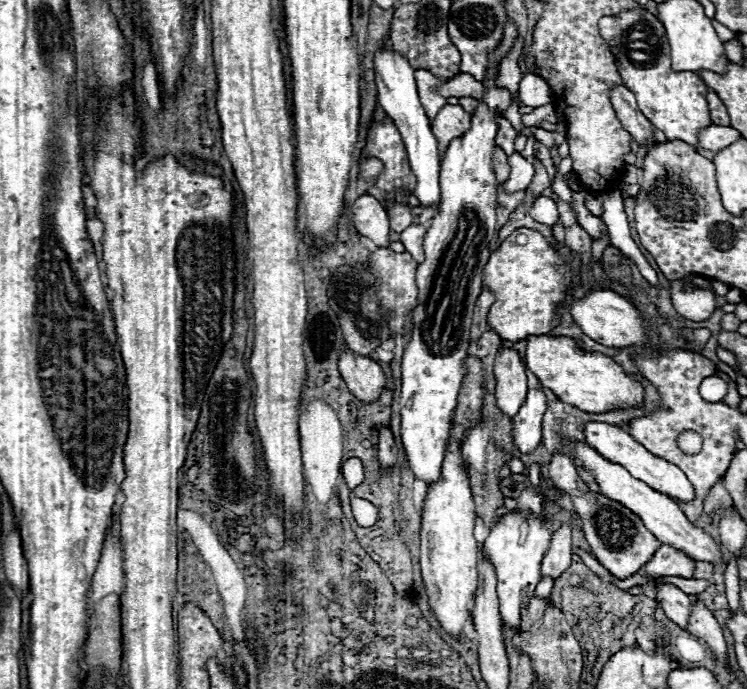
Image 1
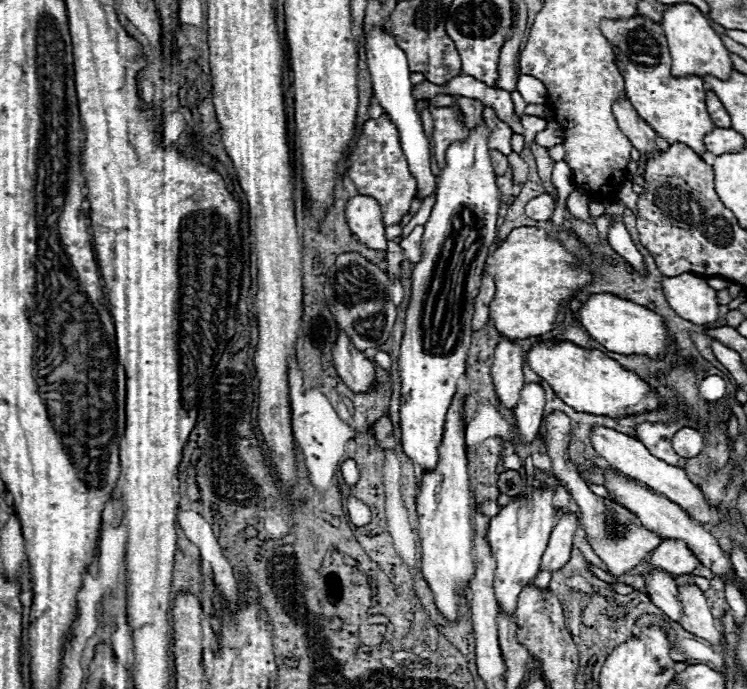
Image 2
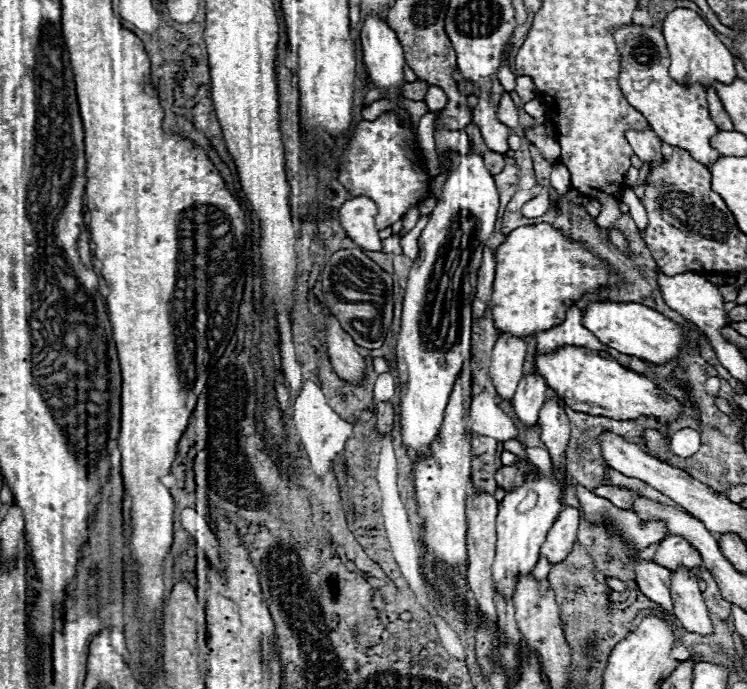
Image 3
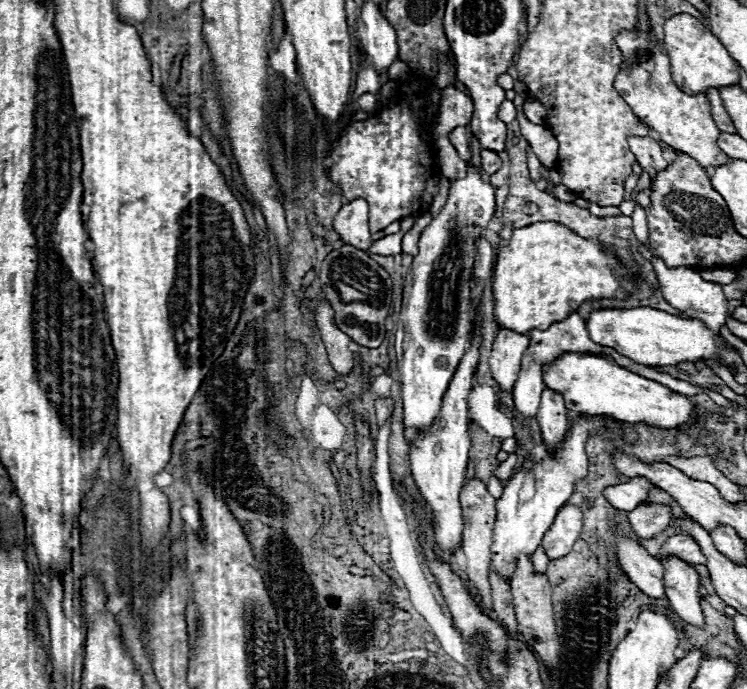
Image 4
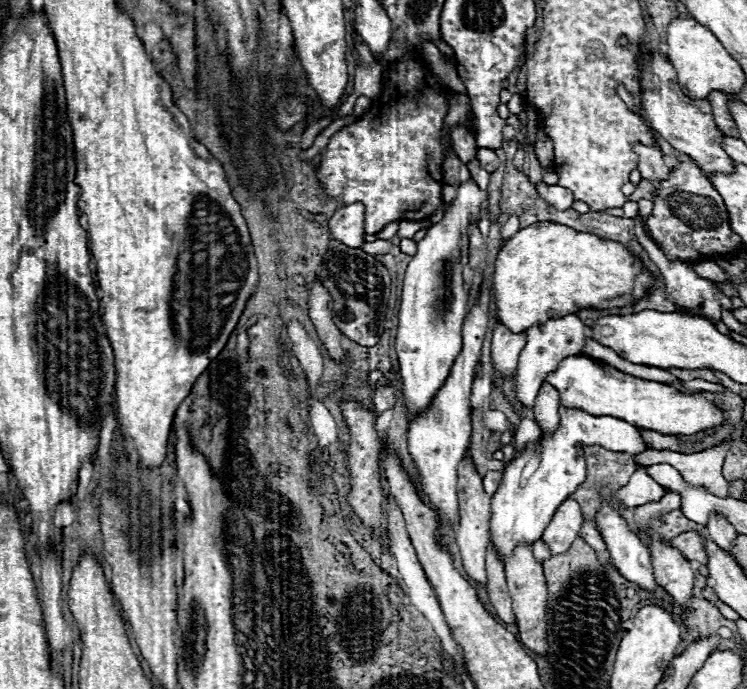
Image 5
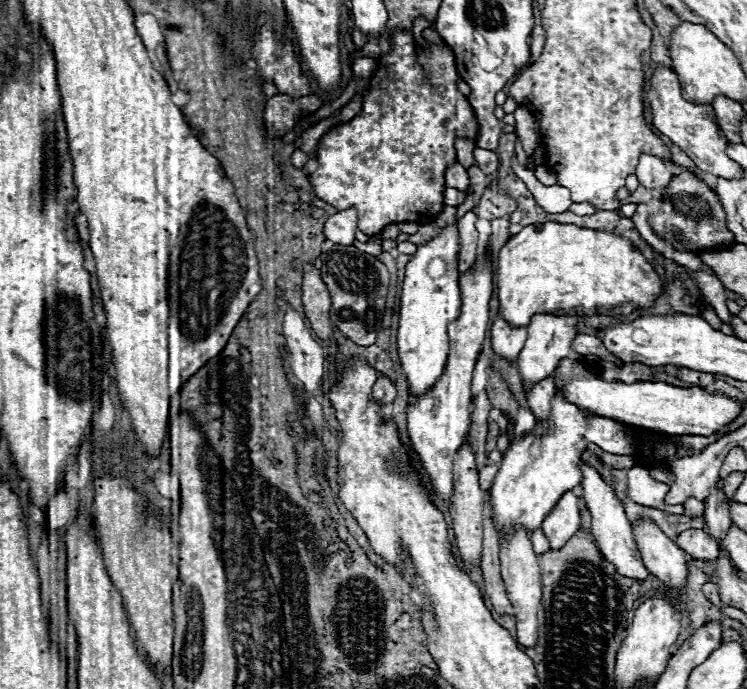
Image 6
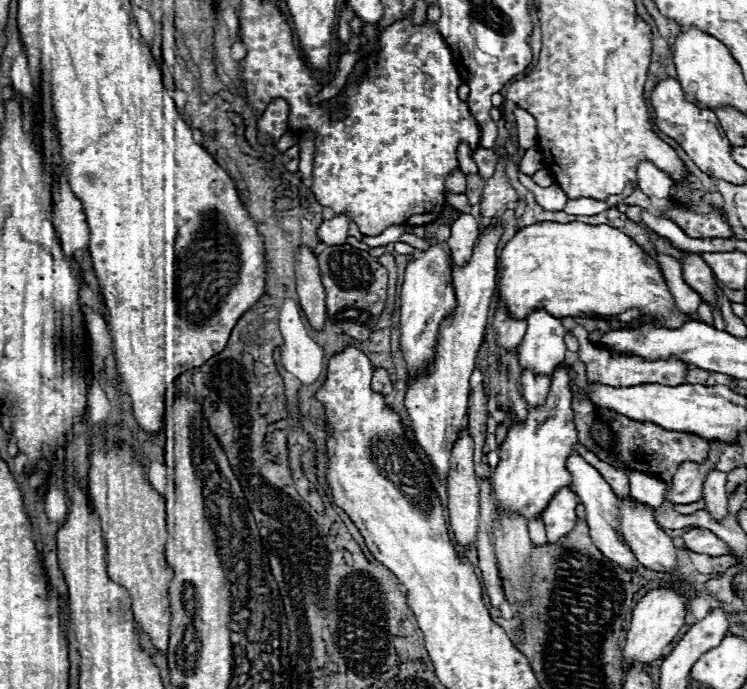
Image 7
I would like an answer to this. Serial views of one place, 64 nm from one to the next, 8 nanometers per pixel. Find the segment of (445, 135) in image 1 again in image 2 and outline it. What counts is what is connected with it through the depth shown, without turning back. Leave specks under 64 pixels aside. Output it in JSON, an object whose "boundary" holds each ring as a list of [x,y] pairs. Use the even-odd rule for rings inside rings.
{"boundary":[[[444,106],[444,108],[434,108],[432,110],[434,116],[434,132],[432,132],[432,140],[434,140],[434,156],[438,166],[444,166],[444,156],[450,144],[466,140],[468,136],[468,128],[466,122],[462,120],[462,112],[452,108],[452,106]]]}

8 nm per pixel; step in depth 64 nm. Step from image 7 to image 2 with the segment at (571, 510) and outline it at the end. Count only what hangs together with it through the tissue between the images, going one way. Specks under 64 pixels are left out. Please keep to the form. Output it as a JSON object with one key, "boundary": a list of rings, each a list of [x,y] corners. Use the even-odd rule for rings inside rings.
{"boundary":[[[572,512],[564,514],[560,518],[560,522],[554,526],[554,530],[550,534],[548,548],[546,548],[544,556],[542,556],[542,568],[544,570],[556,572],[568,562],[570,550],[572,550],[574,530],[576,530],[576,516]]]}

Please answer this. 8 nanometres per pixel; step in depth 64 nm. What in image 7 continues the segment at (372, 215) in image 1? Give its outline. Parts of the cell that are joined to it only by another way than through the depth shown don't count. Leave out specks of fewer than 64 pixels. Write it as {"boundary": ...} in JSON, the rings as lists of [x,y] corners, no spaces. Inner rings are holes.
{"boundary":[[[338,214],[330,220],[324,220],[322,226],[318,228],[318,238],[328,244],[344,244],[348,240],[348,228],[350,228],[350,216],[348,214]]]}

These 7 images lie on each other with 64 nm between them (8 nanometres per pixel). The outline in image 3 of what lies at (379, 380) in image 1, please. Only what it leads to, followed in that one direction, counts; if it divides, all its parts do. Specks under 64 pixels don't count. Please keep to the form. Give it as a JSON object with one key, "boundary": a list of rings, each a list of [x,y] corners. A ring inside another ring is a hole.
{"boundary":[[[328,316],[326,344],[336,374],[350,384],[360,384],[366,374],[366,360],[356,352],[356,344],[352,336],[340,328],[334,316]]]}

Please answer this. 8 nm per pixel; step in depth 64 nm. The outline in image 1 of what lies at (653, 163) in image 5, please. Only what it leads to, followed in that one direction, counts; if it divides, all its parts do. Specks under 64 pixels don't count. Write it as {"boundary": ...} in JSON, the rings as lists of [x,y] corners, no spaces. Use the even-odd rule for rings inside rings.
{"boundary":[[[618,84],[610,92],[610,100],[612,100],[612,106],[614,106],[622,126],[632,134],[632,138],[638,144],[646,142],[650,146],[654,142],[652,124],[644,118],[644,114],[640,114],[640,108],[636,106],[636,96],[626,86]]]}

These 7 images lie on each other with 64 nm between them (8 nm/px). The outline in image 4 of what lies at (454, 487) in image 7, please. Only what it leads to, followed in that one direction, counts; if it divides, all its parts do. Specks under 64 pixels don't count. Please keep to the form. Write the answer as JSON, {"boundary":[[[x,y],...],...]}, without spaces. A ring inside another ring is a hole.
{"boundary":[[[466,480],[462,494],[460,494],[460,504],[462,504],[462,518],[464,518],[464,532],[462,532],[462,550],[466,554],[466,574],[468,580],[474,584],[482,608],[492,608],[492,596],[490,596],[490,582],[488,582],[488,572],[490,572],[490,546],[492,546],[492,526],[496,522],[496,500],[488,494],[486,486],[480,480]]]}

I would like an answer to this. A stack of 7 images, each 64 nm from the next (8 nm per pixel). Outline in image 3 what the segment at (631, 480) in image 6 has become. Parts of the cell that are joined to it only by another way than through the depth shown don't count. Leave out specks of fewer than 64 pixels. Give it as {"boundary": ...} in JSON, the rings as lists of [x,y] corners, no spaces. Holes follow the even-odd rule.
{"boundary":[[[598,486],[598,488],[594,488],[594,494],[606,498],[606,500],[610,500],[614,506],[618,506],[618,508],[622,508],[622,510],[632,508],[634,490],[618,488],[618,486]]]}

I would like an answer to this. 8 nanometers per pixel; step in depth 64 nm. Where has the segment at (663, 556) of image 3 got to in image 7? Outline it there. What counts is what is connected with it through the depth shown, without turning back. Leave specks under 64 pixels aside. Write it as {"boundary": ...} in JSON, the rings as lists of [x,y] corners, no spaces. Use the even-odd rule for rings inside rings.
{"boundary":[[[692,528],[686,534],[682,534],[682,544],[686,550],[696,552],[696,554],[706,554],[706,556],[726,556],[730,554],[728,546],[716,538],[716,534],[712,534],[710,530],[700,530],[700,528]]]}

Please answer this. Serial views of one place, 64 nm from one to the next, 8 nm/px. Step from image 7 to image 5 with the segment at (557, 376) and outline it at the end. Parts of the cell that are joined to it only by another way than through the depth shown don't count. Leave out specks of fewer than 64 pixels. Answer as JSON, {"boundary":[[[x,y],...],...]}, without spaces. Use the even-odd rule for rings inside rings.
{"boundary":[[[560,406],[560,428],[552,436],[542,434],[534,446],[528,446],[518,458],[514,458],[502,474],[498,492],[492,496],[492,546],[502,562],[512,556],[516,546],[532,546],[540,540],[544,526],[548,526],[558,506],[586,480],[584,446],[588,444],[600,444],[614,452],[632,454],[646,448],[640,430],[624,420],[612,416],[592,416],[576,408]]]}

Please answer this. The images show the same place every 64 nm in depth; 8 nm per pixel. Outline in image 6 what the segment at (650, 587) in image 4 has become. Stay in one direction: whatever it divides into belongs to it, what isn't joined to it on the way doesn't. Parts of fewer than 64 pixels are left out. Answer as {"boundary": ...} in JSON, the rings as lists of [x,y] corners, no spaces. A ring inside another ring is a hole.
{"boundary":[[[582,464],[582,482],[580,482],[580,490],[582,490],[582,496],[588,504],[588,510],[592,514],[592,534],[604,554],[604,558],[608,562],[612,562],[620,574],[628,576],[628,578],[634,578],[634,580],[646,580],[650,576],[650,572],[646,570],[644,562],[642,562],[642,554],[632,538],[632,528],[630,528],[630,522],[626,520],[626,514],[624,514],[624,506],[622,502],[618,500],[616,492],[600,478],[600,474]]]}

